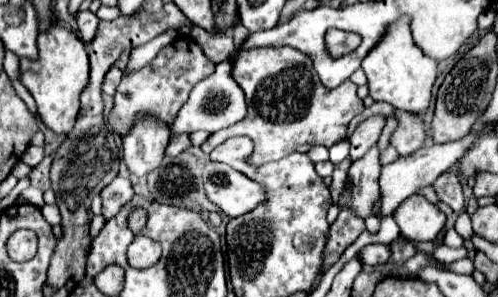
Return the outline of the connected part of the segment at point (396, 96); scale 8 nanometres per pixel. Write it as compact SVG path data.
M407 19L393 23L391 31L385 33L385 39L381 39L381 43L363 61L363 71L367 75L369 95L375 101L391 103L395 109L403 109L413 115L423 115L427 111L431 101L431 87L437 77L437 63L433 63L433 59L415 47L413 39L409 37Z

